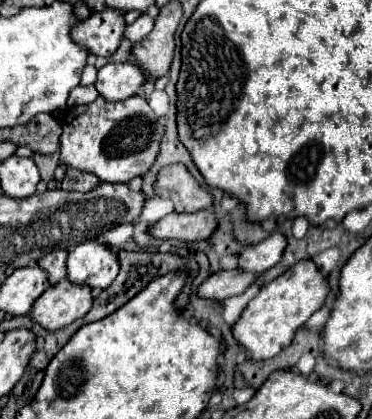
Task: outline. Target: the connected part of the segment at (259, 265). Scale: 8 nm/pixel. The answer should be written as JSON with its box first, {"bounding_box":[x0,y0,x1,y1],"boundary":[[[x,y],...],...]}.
{"bounding_box":[237,233,287,275],"boundary":[[[273,233],[271,237],[267,237],[265,241],[261,241],[257,245],[247,245],[237,257],[239,269],[255,273],[255,275],[271,269],[283,257],[285,245],[287,245],[287,241],[281,233]]]}

